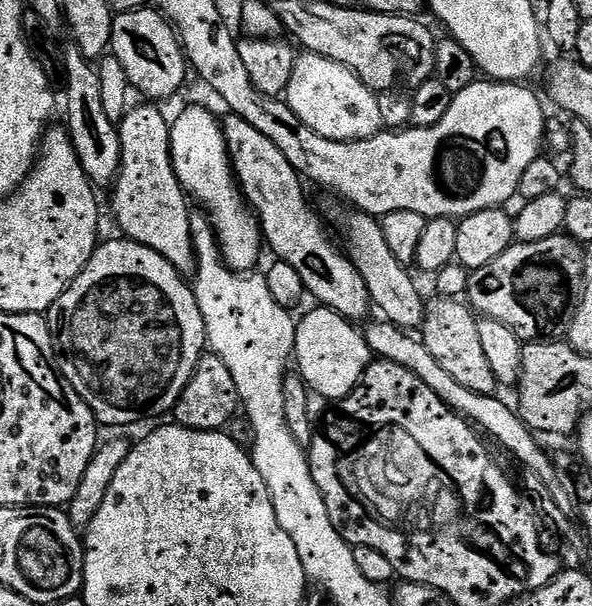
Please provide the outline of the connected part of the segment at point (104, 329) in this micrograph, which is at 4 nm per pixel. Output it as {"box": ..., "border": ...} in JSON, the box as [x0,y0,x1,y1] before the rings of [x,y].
{"box":[45,238,208,426],"border":[[[128,238],[120,239],[104,239],[96,247],[95,253],[91,255],[89,262],[85,266],[85,270],[81,270],[81,274],[77,274],[75,281],[64,290],[61,298],[57,298],[57,302],[45,316],[53,338],[57,367],[60,373],[71,383],[73,390],[77,390],[77,394],[87,403],[96,421],[103,426],[106,426],[106,424],[135,424],[138,420],[145,419],[146,416],[163,416],[166,412],[168,415],[174,409],[177,398],[181,398],[189,378],[193,378],[193,370],[208,347],[207,327],[205,326],[205,318],[197,306],[195,288],[192,285],[187,285],[189,283],[183,275],[169,261],[163,258],[157,250],[150,249],[149,246],[141,245],[137,241]]]}

